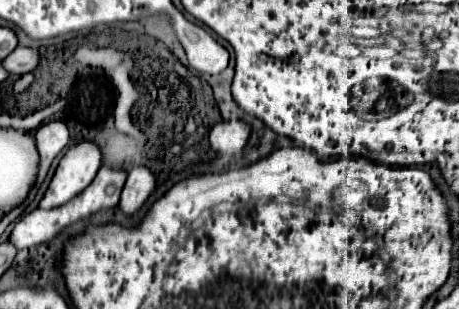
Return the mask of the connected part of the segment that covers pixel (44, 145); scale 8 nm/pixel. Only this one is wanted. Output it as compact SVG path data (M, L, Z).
M51 121L37 129L37 151L41 157L39 163L39 175L47 175L47 169L51 167L53 159L67 147L69 143L69 129L63 121Z

